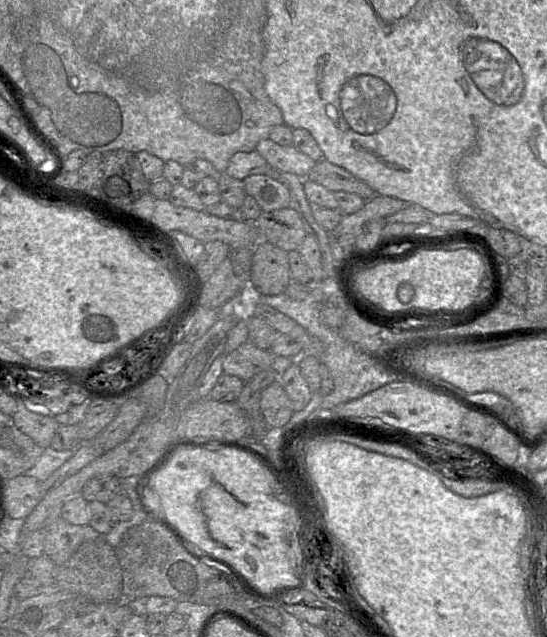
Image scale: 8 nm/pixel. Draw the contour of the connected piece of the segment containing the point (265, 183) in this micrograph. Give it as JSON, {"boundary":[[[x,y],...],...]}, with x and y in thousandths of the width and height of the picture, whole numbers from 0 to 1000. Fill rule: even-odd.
{"boundary":[[[470,273],[444,283],[450,306],[463,309],[479,333],[495,333],[532,323],[525,292],[488,273]]]}

